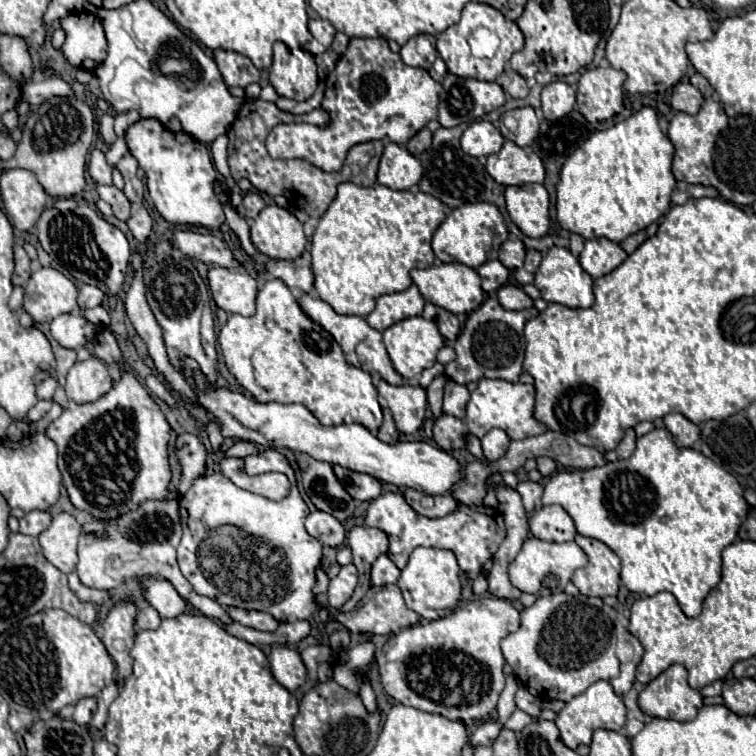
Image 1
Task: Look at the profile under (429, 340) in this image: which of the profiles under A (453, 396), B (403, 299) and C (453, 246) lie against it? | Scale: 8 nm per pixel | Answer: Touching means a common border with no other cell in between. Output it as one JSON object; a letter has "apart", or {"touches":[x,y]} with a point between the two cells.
{"A":"apart","B":{"touches":[402,319]},"C":"apart"}

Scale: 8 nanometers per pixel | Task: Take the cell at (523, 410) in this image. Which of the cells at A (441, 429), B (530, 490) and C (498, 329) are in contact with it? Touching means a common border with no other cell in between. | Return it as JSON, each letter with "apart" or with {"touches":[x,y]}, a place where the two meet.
{"A":{"touches":[467,428]},"B":"apart","C":{"touches":[498,379]}}

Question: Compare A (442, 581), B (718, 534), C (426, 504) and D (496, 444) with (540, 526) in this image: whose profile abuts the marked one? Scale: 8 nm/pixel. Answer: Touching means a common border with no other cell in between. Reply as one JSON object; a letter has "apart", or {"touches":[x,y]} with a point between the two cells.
{"A":"apart","B":{"touches":[566,513]},"C":"apart","D":"apart"}

